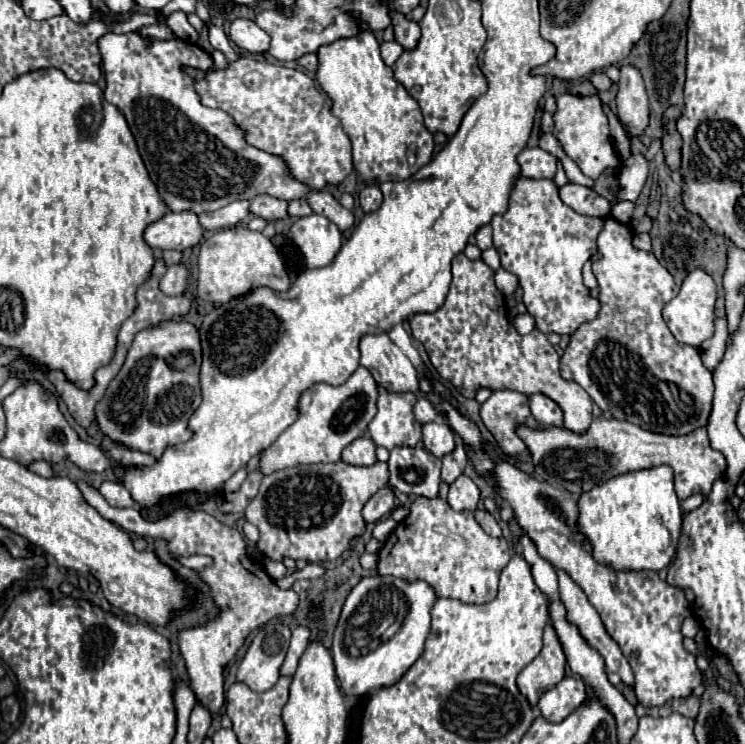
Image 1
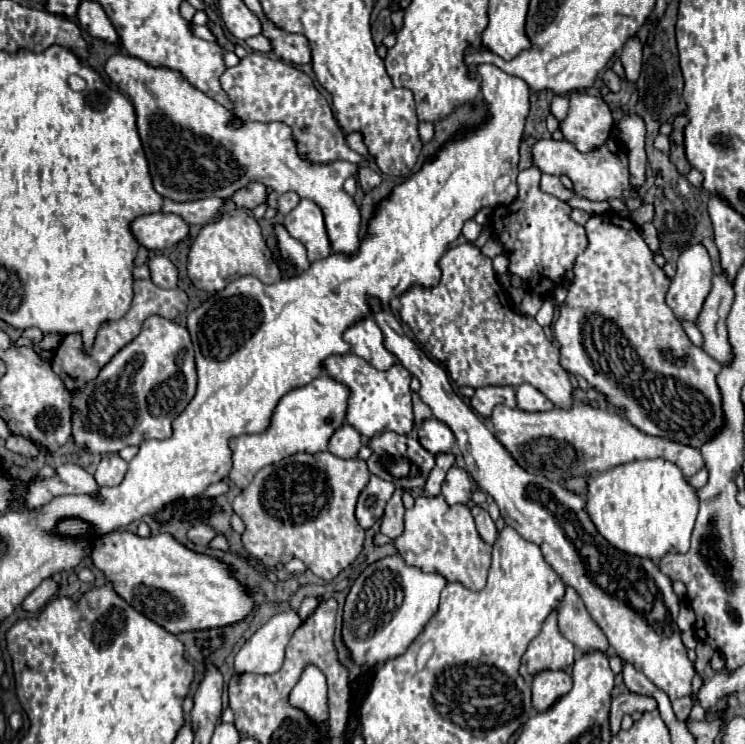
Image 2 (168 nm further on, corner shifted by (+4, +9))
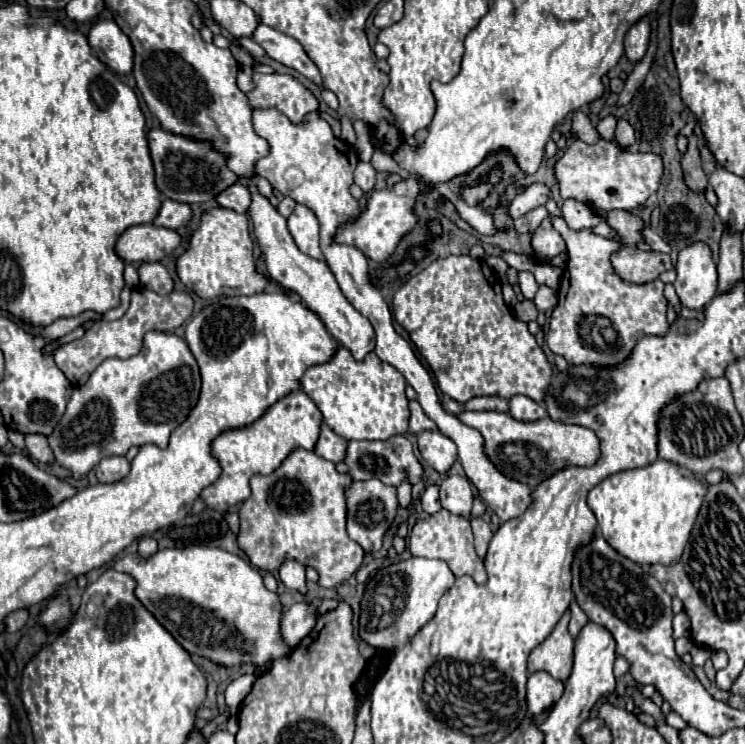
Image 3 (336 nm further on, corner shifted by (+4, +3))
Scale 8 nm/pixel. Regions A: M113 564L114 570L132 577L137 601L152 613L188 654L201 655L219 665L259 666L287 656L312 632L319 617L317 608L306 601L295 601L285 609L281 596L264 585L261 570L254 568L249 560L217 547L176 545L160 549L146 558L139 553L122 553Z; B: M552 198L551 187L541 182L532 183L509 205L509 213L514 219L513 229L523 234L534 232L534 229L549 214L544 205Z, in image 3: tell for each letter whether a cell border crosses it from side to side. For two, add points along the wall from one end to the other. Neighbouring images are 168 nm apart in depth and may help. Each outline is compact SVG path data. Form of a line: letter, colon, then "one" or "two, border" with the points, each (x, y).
A: two, border (284, 608), (279, 620), (279, 636), (291, 648)
B: two, border (543, 206), (536, 206), (522, 216), (518, 216), (515, 220)

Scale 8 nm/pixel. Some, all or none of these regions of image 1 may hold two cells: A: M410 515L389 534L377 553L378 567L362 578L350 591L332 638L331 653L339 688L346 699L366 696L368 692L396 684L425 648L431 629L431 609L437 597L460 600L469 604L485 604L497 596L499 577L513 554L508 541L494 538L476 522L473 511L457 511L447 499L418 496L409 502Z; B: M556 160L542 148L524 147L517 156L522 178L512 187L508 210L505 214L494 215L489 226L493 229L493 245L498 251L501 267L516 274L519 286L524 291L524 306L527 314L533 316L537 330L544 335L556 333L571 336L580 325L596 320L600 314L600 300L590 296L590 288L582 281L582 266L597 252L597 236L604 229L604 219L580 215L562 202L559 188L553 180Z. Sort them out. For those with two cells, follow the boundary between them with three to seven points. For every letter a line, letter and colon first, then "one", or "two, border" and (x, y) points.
A: two, border (373, 573), (393, 575), (408, 581), (421, 579), (431, 587), (436, 597)
B: two, border (522, 178), (537, 178), (552, 179)

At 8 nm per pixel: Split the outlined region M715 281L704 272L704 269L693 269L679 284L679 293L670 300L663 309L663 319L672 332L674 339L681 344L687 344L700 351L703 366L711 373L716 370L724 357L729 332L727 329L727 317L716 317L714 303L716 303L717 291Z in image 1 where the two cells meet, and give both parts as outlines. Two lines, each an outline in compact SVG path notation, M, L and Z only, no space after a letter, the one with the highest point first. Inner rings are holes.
M693 269L679 284L679 293L663 309L663 319L674 339L681 344L699 348L700 344L712 338L715 332L714 303L717 291L715 281L704 269Z
M727 317L715 318L715 332L712 338L708 338L708 340L702 342L699 348L697 348L700 351L703 366L711 373L716 370L724 357L729 337Z

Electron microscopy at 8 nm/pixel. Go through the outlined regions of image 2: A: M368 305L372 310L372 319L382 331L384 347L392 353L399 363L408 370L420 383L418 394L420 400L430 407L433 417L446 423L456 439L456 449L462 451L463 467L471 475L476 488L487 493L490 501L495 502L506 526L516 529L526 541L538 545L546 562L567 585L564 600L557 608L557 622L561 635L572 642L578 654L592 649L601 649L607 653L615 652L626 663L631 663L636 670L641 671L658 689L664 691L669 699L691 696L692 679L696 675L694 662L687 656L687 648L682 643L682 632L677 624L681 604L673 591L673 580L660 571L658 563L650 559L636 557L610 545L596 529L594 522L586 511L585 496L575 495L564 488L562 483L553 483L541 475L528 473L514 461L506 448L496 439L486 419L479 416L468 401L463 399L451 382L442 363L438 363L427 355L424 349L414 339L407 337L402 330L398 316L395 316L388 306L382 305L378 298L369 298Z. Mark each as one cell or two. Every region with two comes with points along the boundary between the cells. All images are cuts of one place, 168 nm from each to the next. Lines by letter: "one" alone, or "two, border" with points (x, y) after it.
A: two, border (567, 586), (570, 586), (577, 593), (589, 616), (605, 636), (610, 650)

